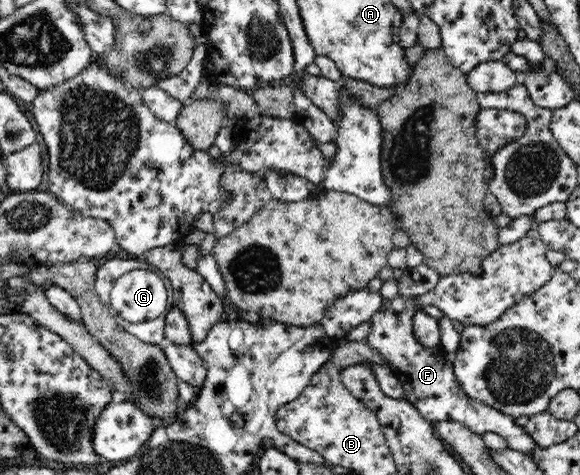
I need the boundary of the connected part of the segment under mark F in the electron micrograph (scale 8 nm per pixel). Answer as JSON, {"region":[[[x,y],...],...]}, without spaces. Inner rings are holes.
{"region":[[[398,294],[394,300],[384,301],[382,308],[374,312],[372,318],[370,318],[371,329],[365,339],[370,347],[374,347],[376,352],[382,355],[382,358],[388,359],[386,364],[390,366],[392,372],[398,377],[400,383],[402,383],[404,400],[414,405],[420,415],[431,423],[454,420],[463,424],[466,428],[469,428],[474,434],[483,435],[484,433],[496,433],[508,441],[510,449],[532,456],[533,452],[538,448],[538,444],[534,442],[534,439],[529,434],[524,432],[523,428],[520,428],[515,423],[515,419],[495,408],[485,405],[476,398],[473,399],[468,396],[460,386],[460,383],[457,381],[456,375],[454,374],[452,358],[448,359],[446,354],[443,354],[441,350],[437,350],[437,347],[428,348],[427,346],[422,346],[418,340],[416,340],[416,337],[414,336],[413,316],[418,311],[422,311],[423,307],[418,310],[418,307],[414,305],[415,300],[416,297],[405,299]]]}

